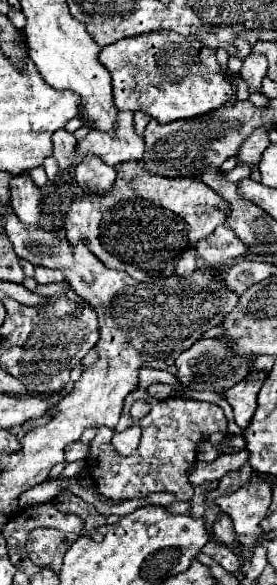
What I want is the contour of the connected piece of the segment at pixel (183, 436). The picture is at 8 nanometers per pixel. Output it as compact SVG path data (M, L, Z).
M137 389L129 393L129 399L125 399L125 409L121 413L121 419L115 427L115 431L125 431L133 425L133 417L129 415L129 407L133 401L143 399L151 405L151 411L139 419L141 427L141 443L139 449L129 457L119 457L113 453L109 443L109 429L99 427L95 439L89 445L89 451L97 451L91 467L89 477L93 479L97 491L109 499L109 501L125 501L143 497L147 493L155 491L171 491L177 495L179 501L189 501L193 497L193 485L187 479L187 471L195 465L197 459L197 445L201 439L209 437L215 431L227 431L227 419L219 405L207 403L207 401L195 401L187 397L167 397L163 401L157 401L149 397L145 391Z

